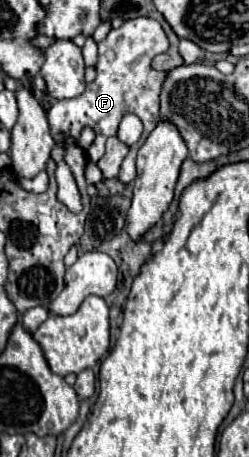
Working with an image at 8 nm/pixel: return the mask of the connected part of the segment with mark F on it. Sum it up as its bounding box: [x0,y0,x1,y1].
[48,17,168,183]

